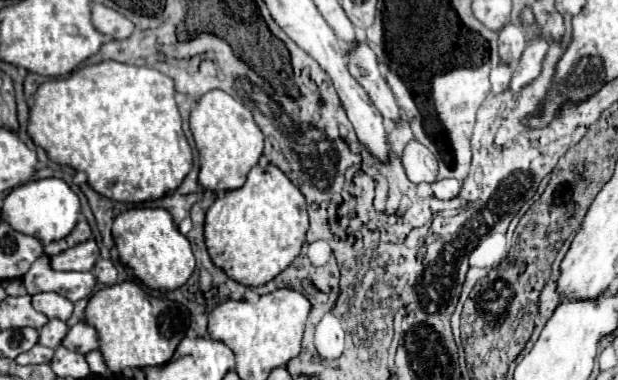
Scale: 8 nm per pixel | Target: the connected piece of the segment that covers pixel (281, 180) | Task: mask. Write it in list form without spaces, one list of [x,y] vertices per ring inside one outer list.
[[[255,166],[241,188],[221,194],[207,210],[205,246],[217,268],[235,282],[255,288],[273,280],[299,256],[307,228],[307,204],[301,190],[277,166]]]

